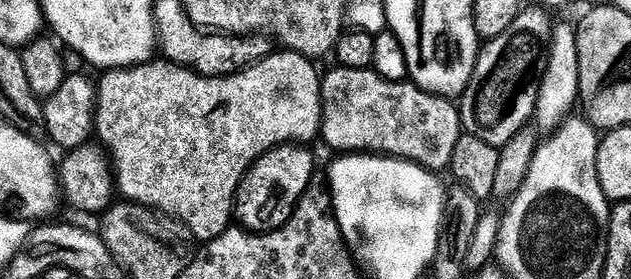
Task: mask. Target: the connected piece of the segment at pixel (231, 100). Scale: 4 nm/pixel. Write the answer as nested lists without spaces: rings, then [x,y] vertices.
[[[278,52],[272,57],[265,58],[264,61],[257,63],[255,61],[238,73],[229,74],[227,77],[204,77],[191,67],[175,65],[174,62],[166,59],[152,59],[146,65],[133,65],[130,68],[112,69],[104,72],[100,76],[103,78],[98,78],[97,81],[95,126],[93,129],[97,137],[100,137],[98,140],[101,142],[102,148],[106,150],[113,162],[113,176],[118,196],[128,202],[148,206],[160,214],[168,213],[169,216],[176,217],[181,224],[191,228],[192,235],[199,240],[199,243],[206,243],[212,241],[214,237],[220,237],[232,224],[235,196],[239,193],[239,185],[243,181],[243,176],[251,170],[256,157],[262,157],[268,149],[273,149],[280,143],[311,143],[314,137],[320,136],[323,128],[321,108],[323,82],[320,70],[315,70],[316,62],[312,58],[301,56],[300,53]]]

